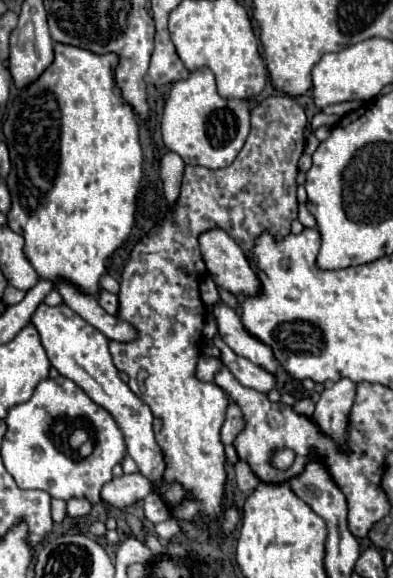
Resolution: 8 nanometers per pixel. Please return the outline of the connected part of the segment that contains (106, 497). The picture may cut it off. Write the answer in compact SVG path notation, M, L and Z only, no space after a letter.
M122 475L122 477L112 477L112 481L108 481L102 491L100 491L100 499L108 505L114 507L128 507L136 501L142 501L148 493L152 493L152 483L140 475Z

